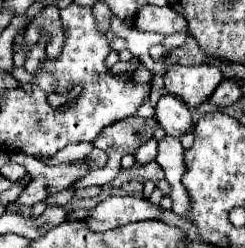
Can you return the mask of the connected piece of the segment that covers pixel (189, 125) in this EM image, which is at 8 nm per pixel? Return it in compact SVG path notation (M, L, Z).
M163 95L159 99L155 107L155 117L159 125L165 129L165 133L173 137L181 137L185 131L193 129L193 121L187 105L173 95Z

